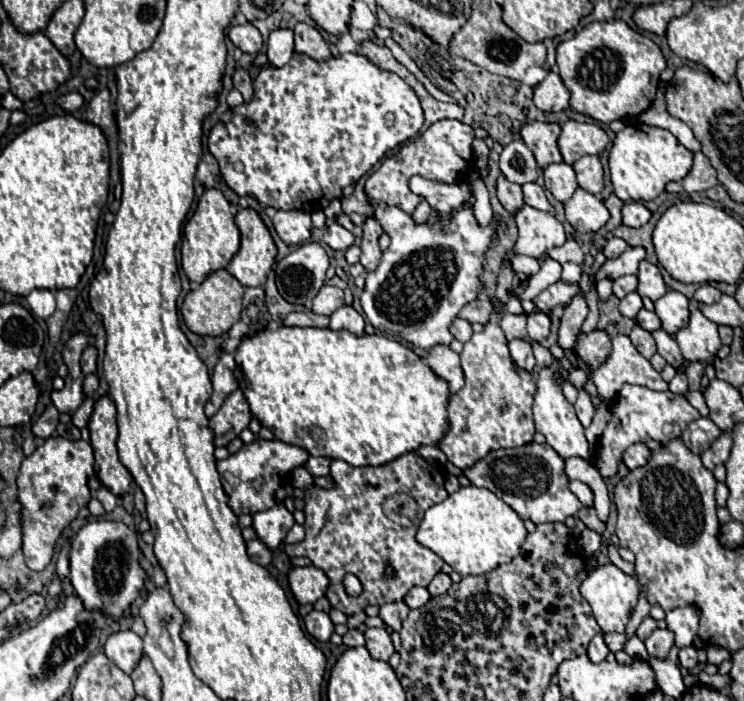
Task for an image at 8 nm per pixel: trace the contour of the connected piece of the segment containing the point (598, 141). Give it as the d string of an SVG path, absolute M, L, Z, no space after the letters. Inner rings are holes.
M567 120L561 128L563 130L557 144L567 164L573 164L587 154L599 156L609 144L609 136L597 124L581 124L575 120Z

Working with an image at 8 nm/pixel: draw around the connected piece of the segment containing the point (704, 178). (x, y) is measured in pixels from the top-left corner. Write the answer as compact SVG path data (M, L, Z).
M695 152L695 164L691 168L691 172L679 182L671 182L667 184L665 192L671 192L671 194L679 194L679 192L701 192L701 190L709 190L717 184L717 172L715 168L711 166L711 162L707 160L707 156L703 152Z

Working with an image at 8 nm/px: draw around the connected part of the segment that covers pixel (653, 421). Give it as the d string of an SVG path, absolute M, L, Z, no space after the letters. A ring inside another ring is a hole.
M625 384L611 402L611 420L607 422L601 438L597 440L591 464L599 470L603 480L609 480L609 478L617 476L619 464L623 462L623 452L631 444L649 442L649 440L667 442L671 438L677 438L683 432L683 428L697 418L701 418L701 414L687 402L687 398L683 398L679 394L673 394L669 390L667 392L655 392L655 390L649 390L643 386ZM665 424L673 424L671 436L663 434Z

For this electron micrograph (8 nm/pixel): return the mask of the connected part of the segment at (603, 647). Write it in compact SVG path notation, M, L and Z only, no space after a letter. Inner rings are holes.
M597 634L597 636L589 642L589 652L587 652L587 656L591 658L591 662L603 662L603 660L607 658L607 654L609 654L609 648L607 648L607 644L605 644L605 640L603 640L603 634Z

